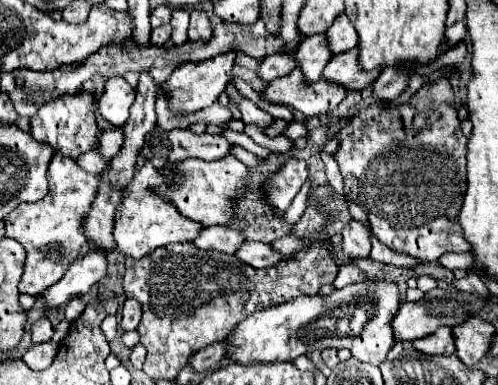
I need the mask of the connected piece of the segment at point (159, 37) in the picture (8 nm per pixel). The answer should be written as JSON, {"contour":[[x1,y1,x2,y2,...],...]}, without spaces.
{"contour":[[171,24,151,30,151,44,155,44,155,46,163,46,169,38,171,38]]}

